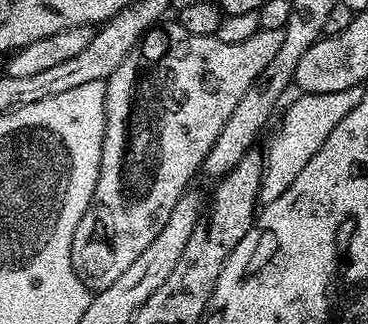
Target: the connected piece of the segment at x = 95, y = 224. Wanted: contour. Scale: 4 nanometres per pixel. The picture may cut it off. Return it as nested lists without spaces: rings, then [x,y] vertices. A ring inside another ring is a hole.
[[[170,20],[161,28],[147,30],[142,35],[141,42],[132,48],[132,52],[128,52],[124,64],[120,64],[120,68],[116,68],[114,75],[106,82],[106,127],[100,156],[100,172],[96,180],[96,192],[94,199],[90,202],[90,207],[84,212],[80,224],[76,224],[76,232],[72,236],[74,271],[78,273],[82,283],[91,292],[106,290],[112,284],[116,284],[116,280],[120,280],[120,275],[132,265],[132,260],[136,260],[136,256],[140,256],[140,252],[144,252],[144,248],[148,248],[148,244],[152,244],[152,240],[156,240],[156,232],[160,232],[160,228],[164,228],[164,220],[168,220],[172,208],[176,208],[176,200],[180,200],[180,196],[187,193],[189,186],[186,185],[193,180],[194,173],[196,175],[199,173],[202,161],[208,156],[212,144],[216,144],[216,136],[220,136],[220,128],[224,128],[228,116],[232,116],[232,111],[236,109],[240,96],[244,96],[244,92],[248,92],[248,84],[252,84],[252,80],[256,80],[256,76],[260,76],[260,72],[264,72],[264,67],[276,57],[276,52],[280,52],[280,44],[284,44],[282,30],[260,28],[252,36],[248,36],[248,40],[240,40],[240,44],[224,44],[224,40],[220,40],[216,36],[192,36],[192,32],[184,32],[184,28],[177,20]]]

